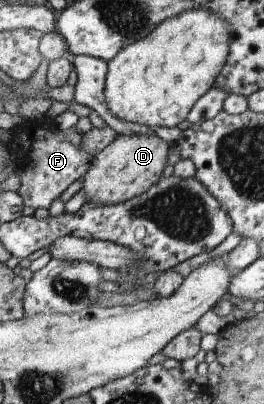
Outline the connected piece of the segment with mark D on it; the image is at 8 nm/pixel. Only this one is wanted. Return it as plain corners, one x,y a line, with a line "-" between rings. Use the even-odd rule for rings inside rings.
161,131
141,136
119,134
113,143
94,156
90,170
84,175
82,188
86,201
95,201
98,205
117,205
147,193
163,178
161,175
168,166
171,146
171,140

